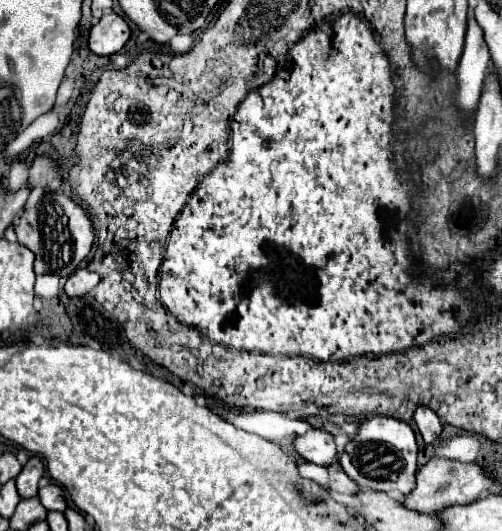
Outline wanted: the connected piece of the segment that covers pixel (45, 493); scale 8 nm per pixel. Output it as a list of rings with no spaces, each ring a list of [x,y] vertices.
[[[48,484],[48,486],[40,488],[38,500],[40,500],[40,504],[42,504],[48,512],[52,512],[52,510],[64,512],[64,510],[66,510],[66,500],[64,500],[62,488],[60,488],[58,484]]]

